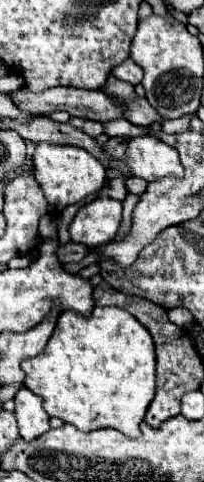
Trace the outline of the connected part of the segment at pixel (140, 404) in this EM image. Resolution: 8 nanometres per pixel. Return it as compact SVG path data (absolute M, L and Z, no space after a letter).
M96 306L90 318L74 312L62 312L54 328L52 338L42 354L22 362L26 372L24 384L44 398L48 416L56 416L62 422L74 424L80 432L92 432L100 428L114 428L128 438L138 438L140 422L156 394L156 346L146 330L130 312L116 306Z

